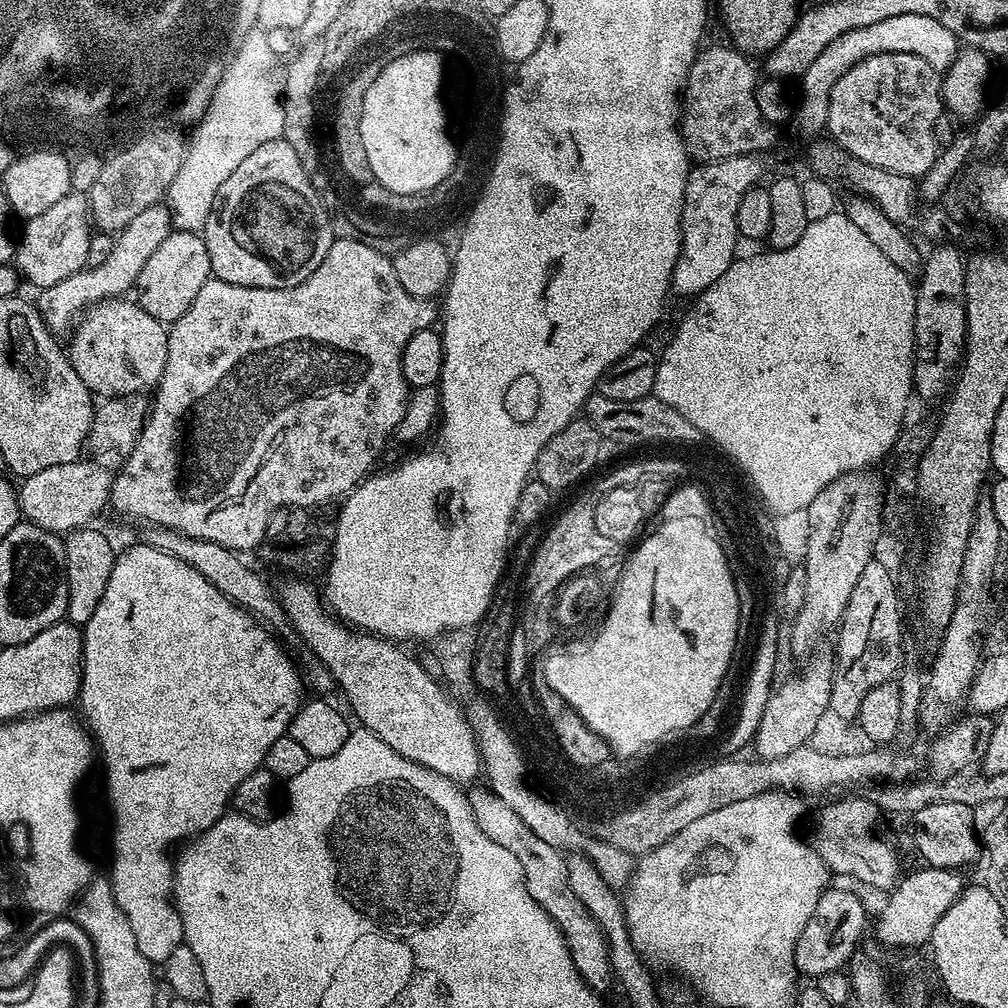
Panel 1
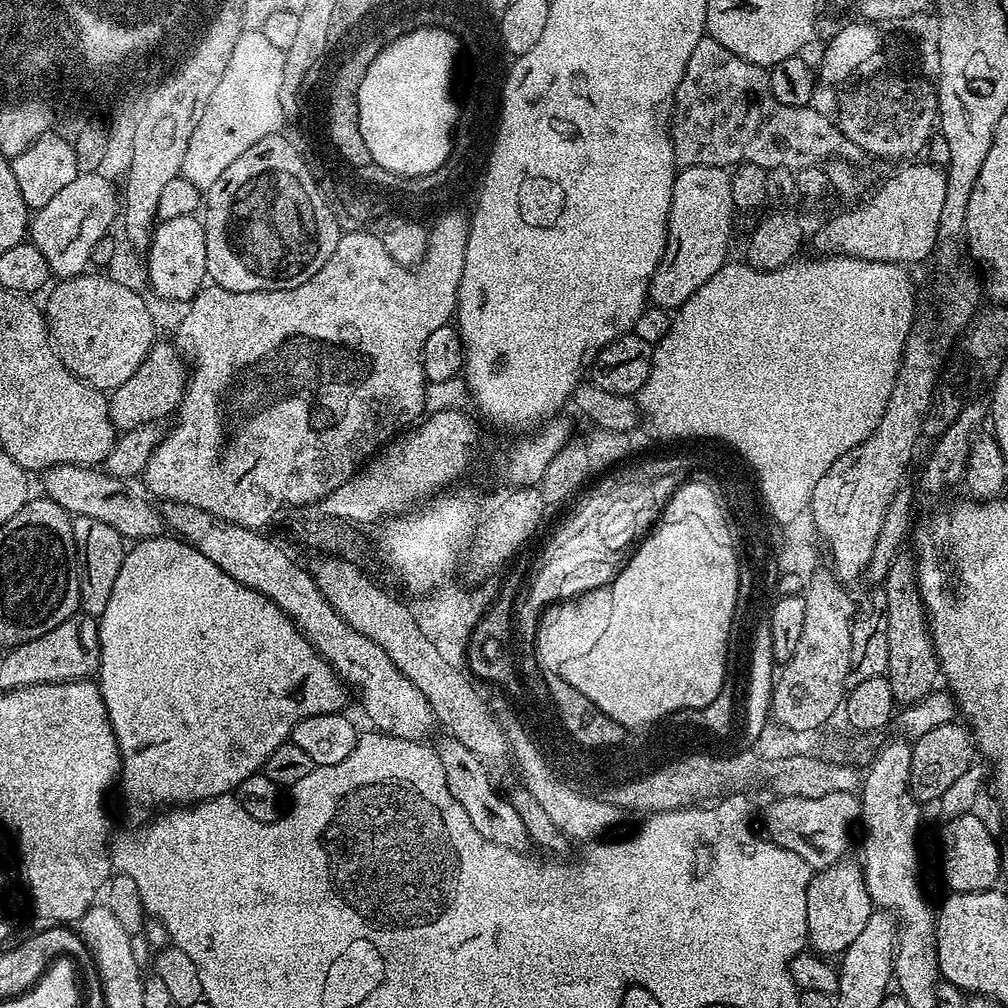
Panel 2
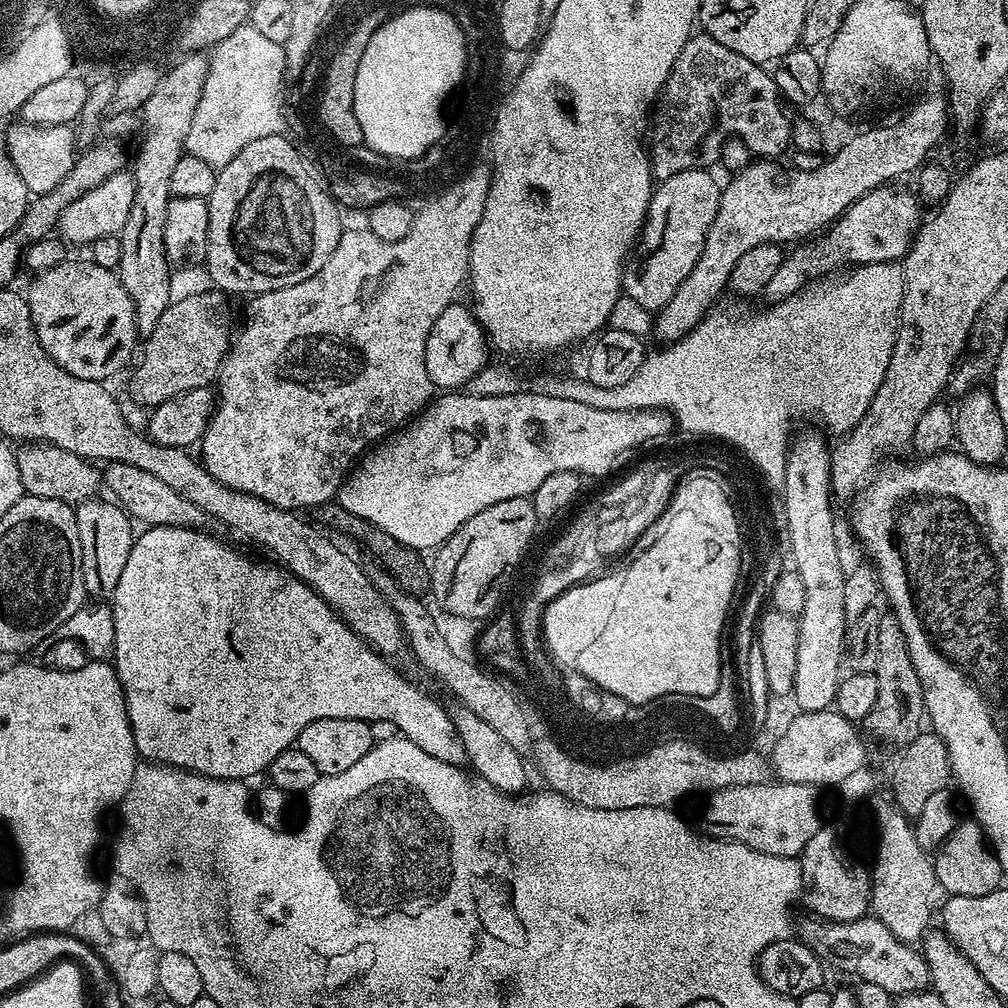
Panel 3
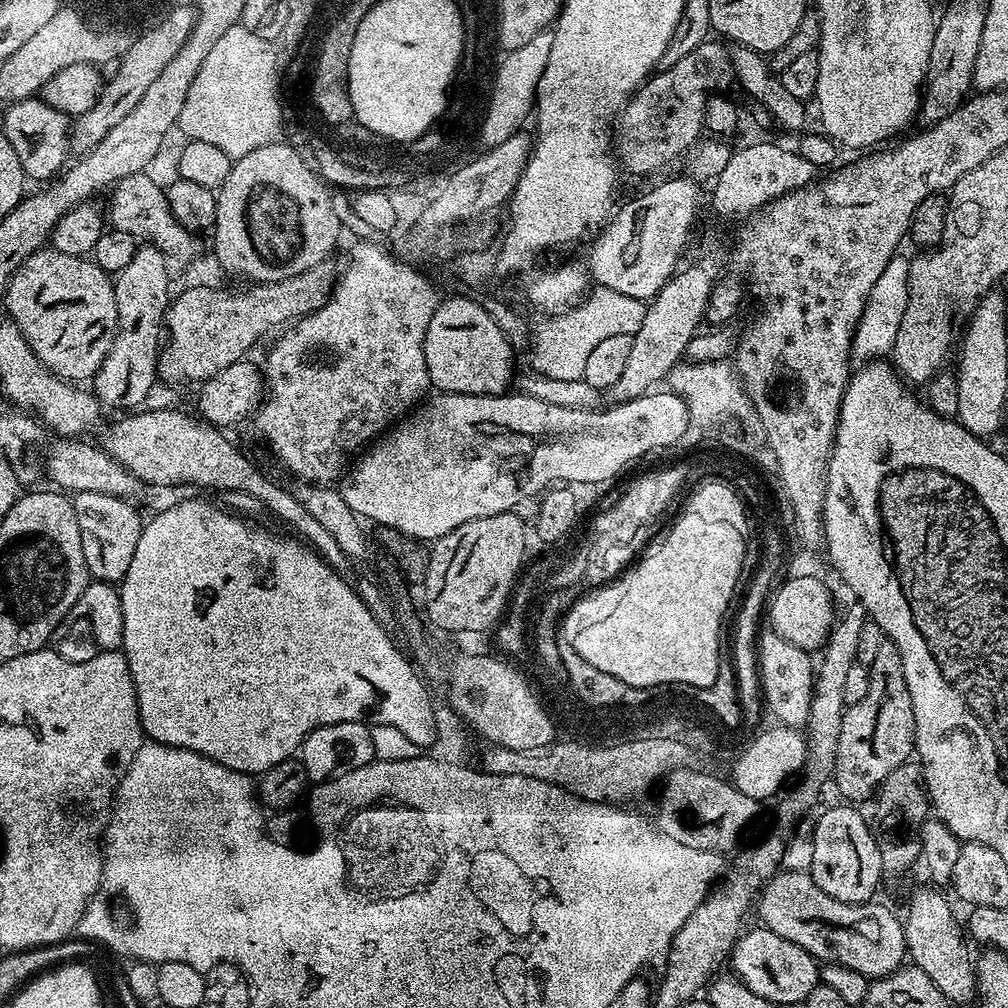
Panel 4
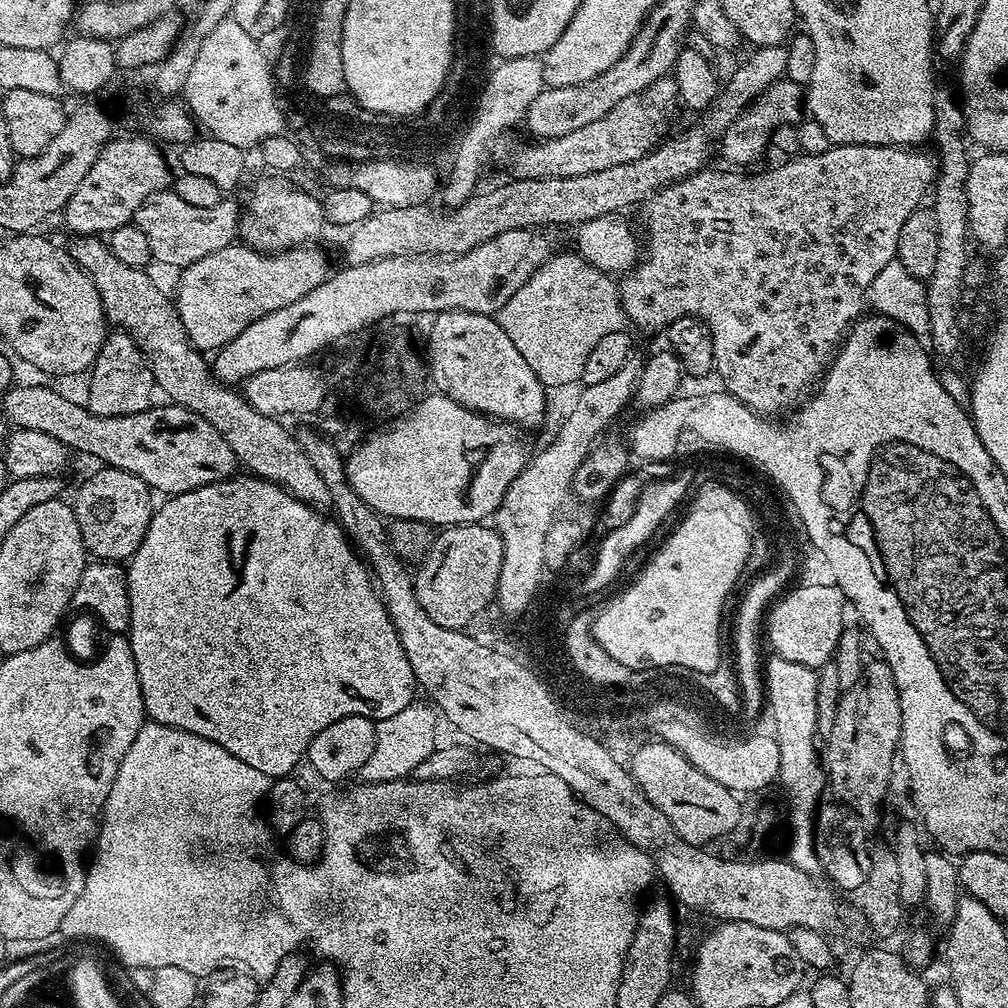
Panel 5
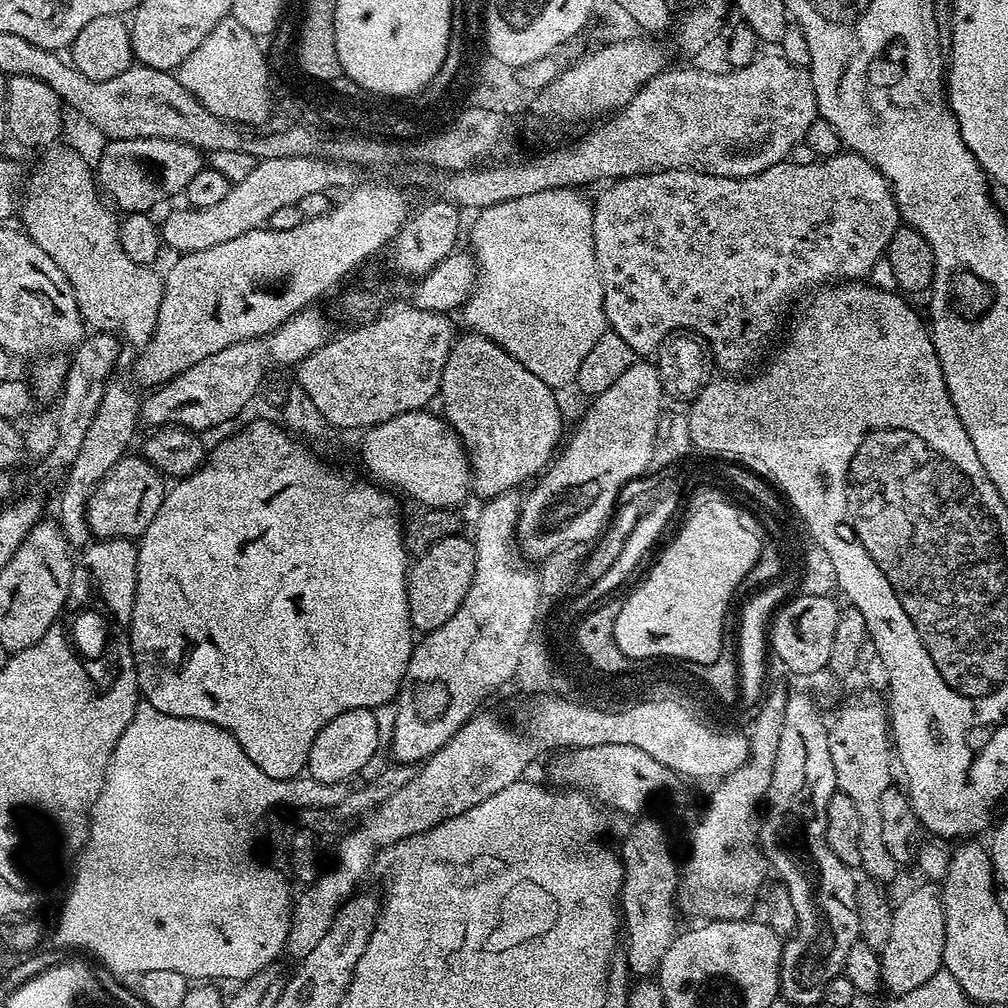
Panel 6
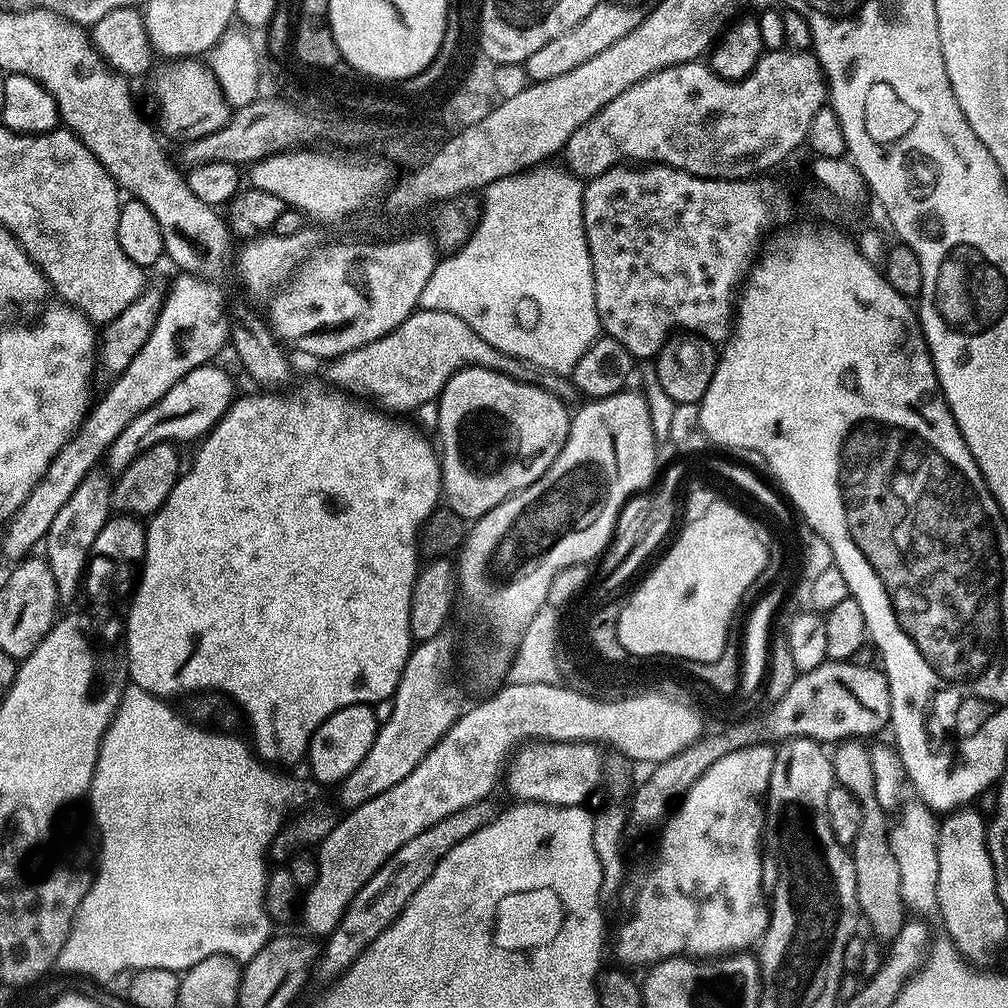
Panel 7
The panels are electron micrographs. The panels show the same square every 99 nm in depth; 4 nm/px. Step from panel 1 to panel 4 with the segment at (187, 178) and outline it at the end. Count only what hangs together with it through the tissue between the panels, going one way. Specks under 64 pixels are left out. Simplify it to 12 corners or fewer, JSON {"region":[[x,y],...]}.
{"region":[[241,23],[198,66],[179,131],[233,158],[277,143],[272,53]]}

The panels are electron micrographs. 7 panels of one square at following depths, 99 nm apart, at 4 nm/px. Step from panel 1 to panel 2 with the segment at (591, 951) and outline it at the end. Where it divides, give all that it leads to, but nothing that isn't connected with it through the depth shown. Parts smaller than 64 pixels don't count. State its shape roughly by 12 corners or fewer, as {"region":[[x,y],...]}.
{"region":[[462,742],[438,751],[454,802],[489,844],[533,847],[518,812]]}

